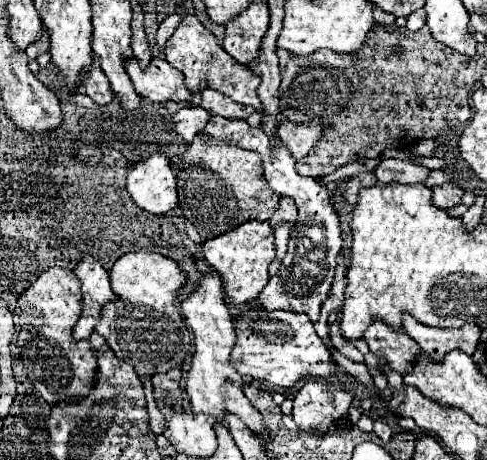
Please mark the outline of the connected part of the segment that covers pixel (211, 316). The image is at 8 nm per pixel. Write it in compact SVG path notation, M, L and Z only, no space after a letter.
M201 275L195 293L189 299L185 299L181 305L185 319L195 335L195 355L187 375L187 393L191 399L191 409L193 413L207 415L211 423L225 423L225 415L233 413L245 423L249 431L253 431L253 435L261 437L263 441L269 441L263 417L245 397L243 393L245 381L241 375L237 375L237 371L231 365L231 349L235 345L235 325L233 325L233 317L229 315L223 303L223 297L225 291L221 285L221 277Z

